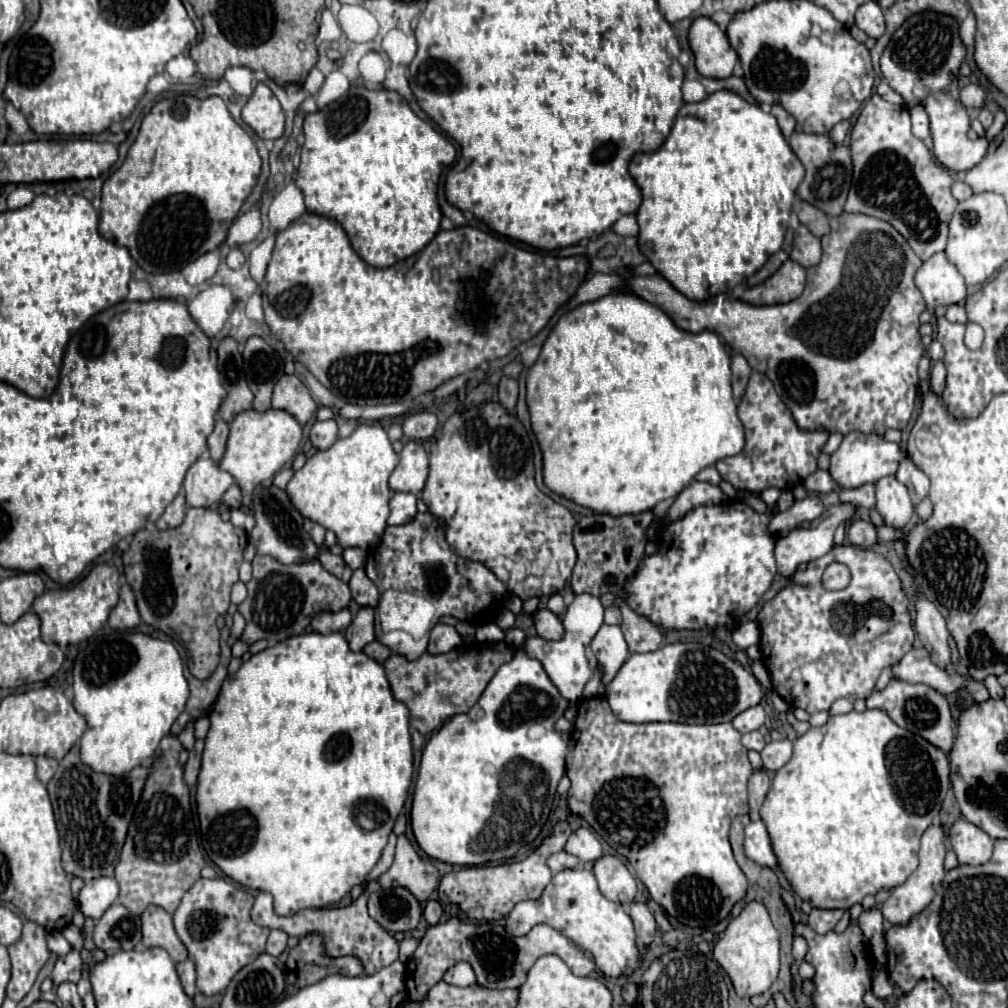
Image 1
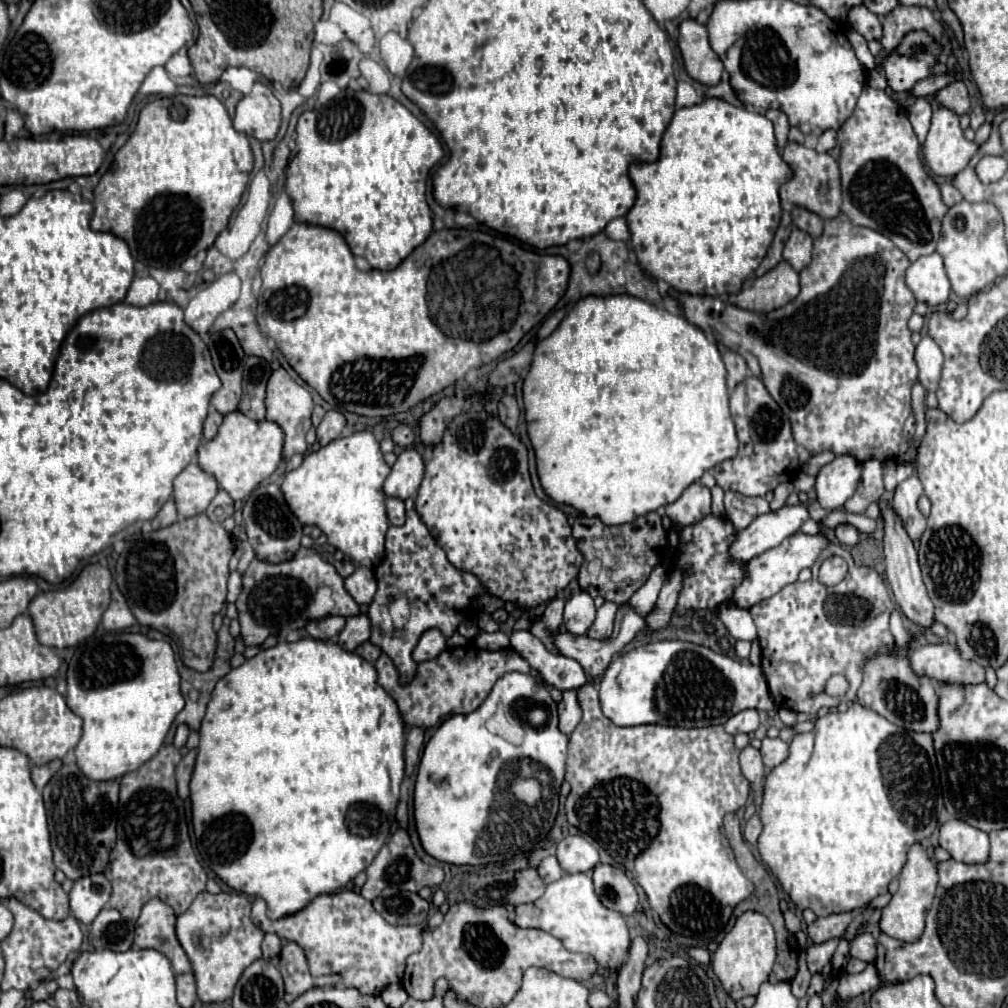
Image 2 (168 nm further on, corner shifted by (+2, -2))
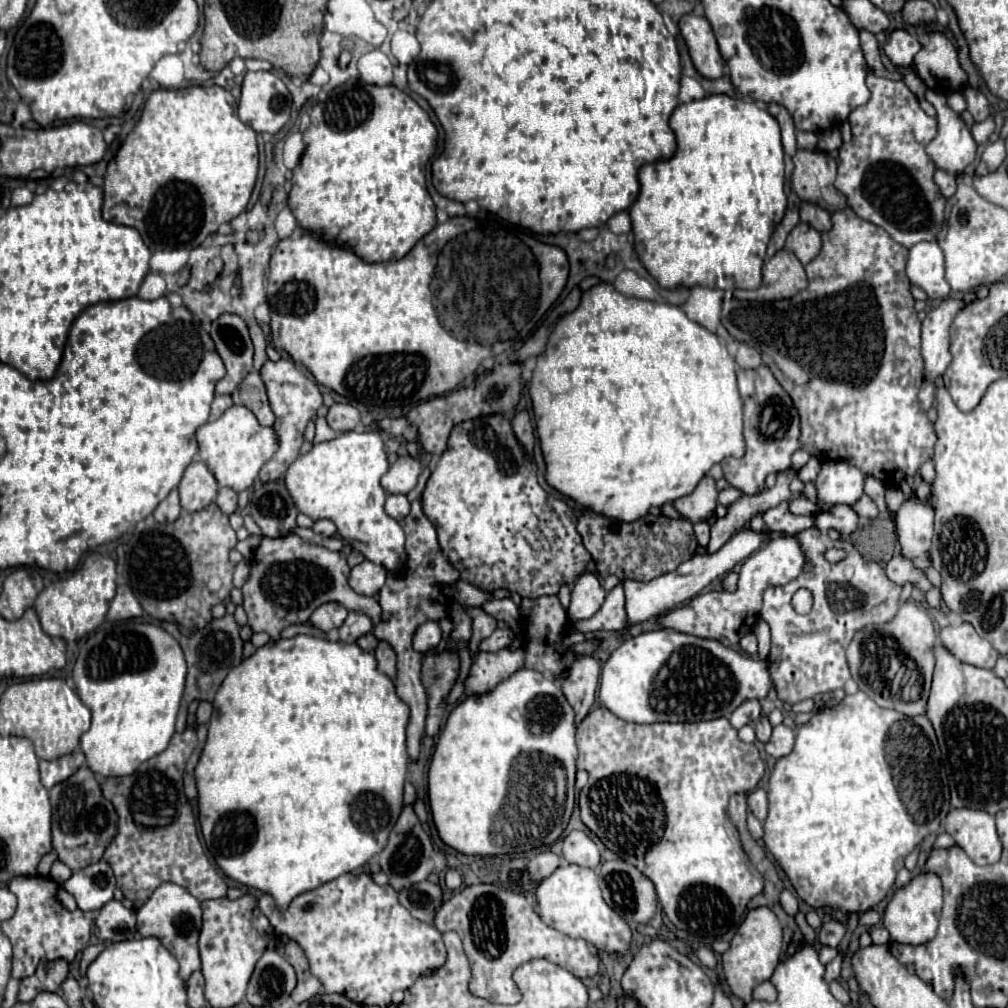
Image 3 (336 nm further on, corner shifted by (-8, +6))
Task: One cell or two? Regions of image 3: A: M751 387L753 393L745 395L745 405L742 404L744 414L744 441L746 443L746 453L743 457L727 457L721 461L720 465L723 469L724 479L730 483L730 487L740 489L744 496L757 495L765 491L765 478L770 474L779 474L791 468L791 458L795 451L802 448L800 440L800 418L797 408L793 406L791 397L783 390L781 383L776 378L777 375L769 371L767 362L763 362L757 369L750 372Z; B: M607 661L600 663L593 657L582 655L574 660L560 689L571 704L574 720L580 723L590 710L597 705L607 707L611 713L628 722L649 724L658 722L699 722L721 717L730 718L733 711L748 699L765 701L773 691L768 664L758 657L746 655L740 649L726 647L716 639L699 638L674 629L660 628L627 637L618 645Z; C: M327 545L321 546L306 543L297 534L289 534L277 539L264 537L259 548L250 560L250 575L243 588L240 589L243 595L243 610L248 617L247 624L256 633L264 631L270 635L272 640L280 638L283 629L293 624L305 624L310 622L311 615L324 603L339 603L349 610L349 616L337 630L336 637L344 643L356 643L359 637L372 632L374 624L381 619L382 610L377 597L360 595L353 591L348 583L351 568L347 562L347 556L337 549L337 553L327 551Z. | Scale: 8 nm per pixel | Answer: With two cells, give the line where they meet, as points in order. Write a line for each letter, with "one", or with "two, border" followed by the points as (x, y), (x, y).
A: one
B: two, border (601, 665), (599, 686), (596, 694), (597, 702)
C: two, border (349, 612), (353, 610), (363, 612), (374, 623)

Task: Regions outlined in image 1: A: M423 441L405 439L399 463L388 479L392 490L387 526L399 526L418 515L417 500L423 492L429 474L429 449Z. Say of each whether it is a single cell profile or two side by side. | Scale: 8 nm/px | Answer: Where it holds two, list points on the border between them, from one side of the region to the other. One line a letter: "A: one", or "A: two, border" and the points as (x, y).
A: two, border (393, 493), (395, 491), (413, 492), (418, 497)

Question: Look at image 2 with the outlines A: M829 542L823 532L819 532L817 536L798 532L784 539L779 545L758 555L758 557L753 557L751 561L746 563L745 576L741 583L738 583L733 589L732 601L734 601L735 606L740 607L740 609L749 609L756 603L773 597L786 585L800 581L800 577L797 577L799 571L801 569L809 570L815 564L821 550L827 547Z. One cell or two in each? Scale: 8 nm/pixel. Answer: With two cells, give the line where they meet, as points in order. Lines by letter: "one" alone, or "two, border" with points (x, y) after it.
A: one

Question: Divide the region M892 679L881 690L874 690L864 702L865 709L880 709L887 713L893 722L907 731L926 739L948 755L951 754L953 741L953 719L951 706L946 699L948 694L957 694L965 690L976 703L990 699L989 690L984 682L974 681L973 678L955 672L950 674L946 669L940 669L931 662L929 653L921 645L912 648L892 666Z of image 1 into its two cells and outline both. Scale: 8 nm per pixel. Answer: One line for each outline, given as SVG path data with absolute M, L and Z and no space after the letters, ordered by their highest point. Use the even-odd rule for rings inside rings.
M921 645L912 648L892 666L892 677L909 684L924 684L936 689L944 696L957 694L965 690L976 703L990 699L989 690L984 682L955 672L950 674L946 669L940 669L931 662L929 653Z
M893 678L890 680L882 691L874 690L871 696L867 697L864 708L884 711L899 727L923 737L949 757L956 737L953 735L954 717L946 696L924 684L909 684Z

